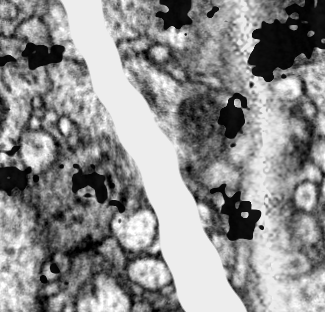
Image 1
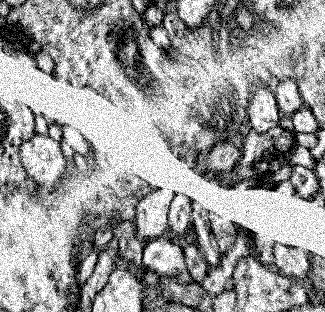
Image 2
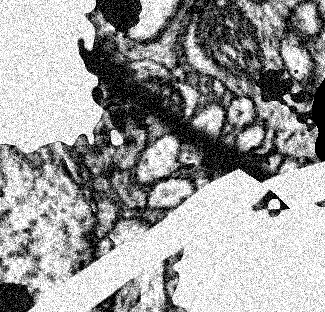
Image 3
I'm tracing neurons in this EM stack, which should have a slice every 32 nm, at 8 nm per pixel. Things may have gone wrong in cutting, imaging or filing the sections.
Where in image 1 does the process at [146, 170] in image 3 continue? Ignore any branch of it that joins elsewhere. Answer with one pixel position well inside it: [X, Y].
[136, 231]

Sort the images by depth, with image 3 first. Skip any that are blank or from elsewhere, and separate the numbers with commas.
3, 2, 1

